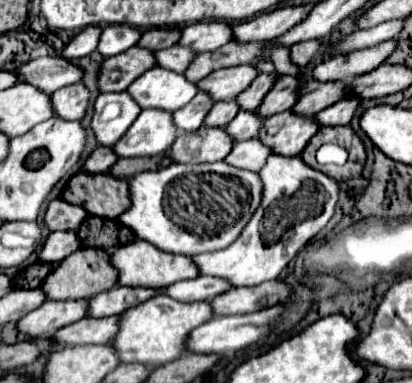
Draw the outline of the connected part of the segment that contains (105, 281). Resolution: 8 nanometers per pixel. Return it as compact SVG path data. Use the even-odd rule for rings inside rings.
M80 247L76 253L68 255L64 261L52 267L52 273L48 273L40 289L44 291L46 299L52 299L52 301L66 301L66 299L78 301L78 299L90 299L102 291L108 291L110 287L116 285L116 277L118 277L118 271L110 265L110 259L102 249Z

